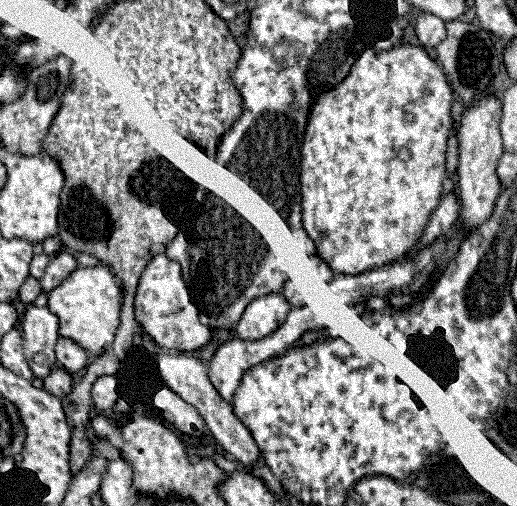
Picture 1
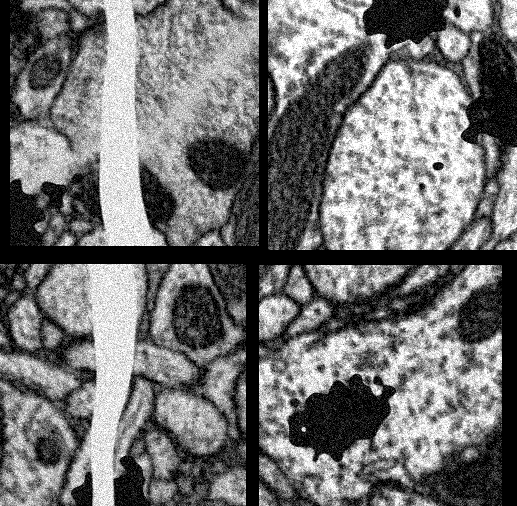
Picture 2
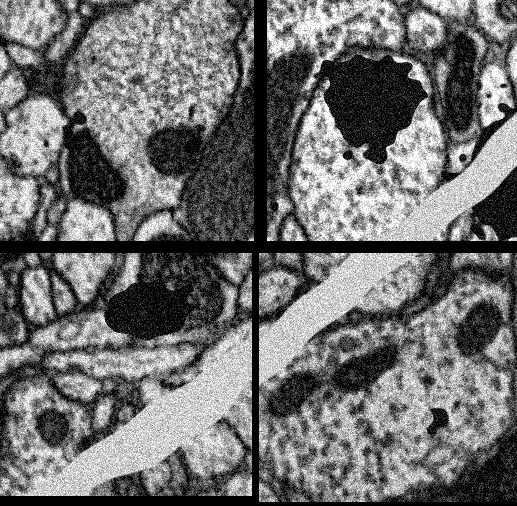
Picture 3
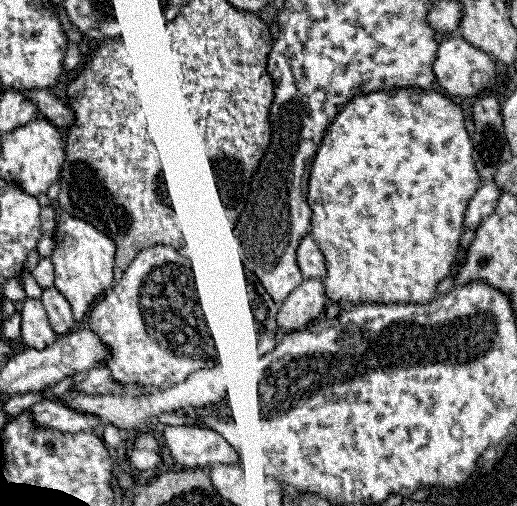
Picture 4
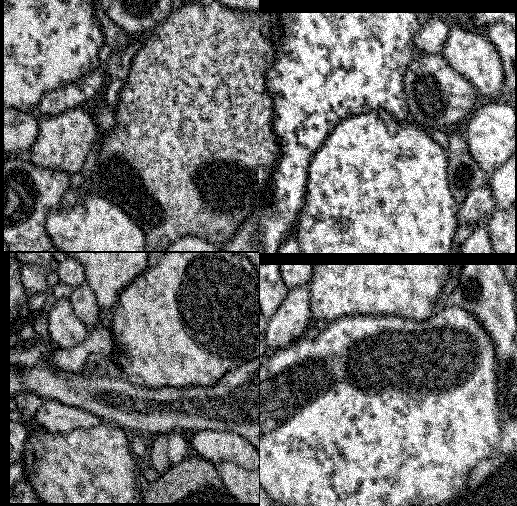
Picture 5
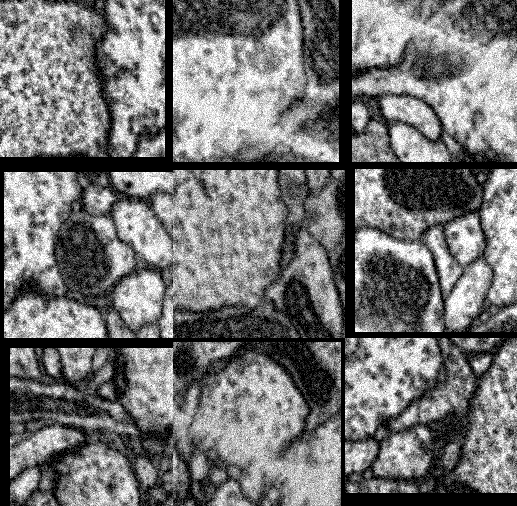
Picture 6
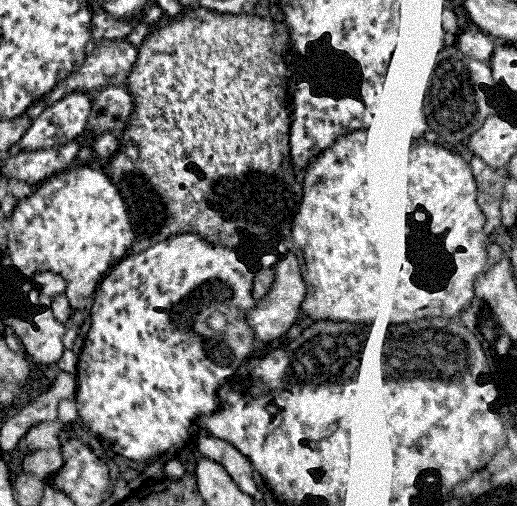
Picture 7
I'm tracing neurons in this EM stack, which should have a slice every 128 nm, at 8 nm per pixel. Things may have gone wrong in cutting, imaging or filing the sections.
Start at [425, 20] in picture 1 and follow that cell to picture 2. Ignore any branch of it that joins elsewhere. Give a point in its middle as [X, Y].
[454, 44]

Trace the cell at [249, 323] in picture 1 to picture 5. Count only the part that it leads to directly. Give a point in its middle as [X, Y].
[293, 317]

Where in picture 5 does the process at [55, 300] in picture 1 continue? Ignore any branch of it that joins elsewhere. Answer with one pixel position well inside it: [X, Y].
[106, 245]

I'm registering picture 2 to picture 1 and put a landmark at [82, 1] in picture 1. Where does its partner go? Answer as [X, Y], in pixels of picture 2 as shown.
[58, 7]

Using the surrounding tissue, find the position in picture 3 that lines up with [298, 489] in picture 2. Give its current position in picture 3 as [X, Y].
[306, 491]

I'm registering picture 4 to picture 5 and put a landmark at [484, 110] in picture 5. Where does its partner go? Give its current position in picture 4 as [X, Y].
[513, 94]

